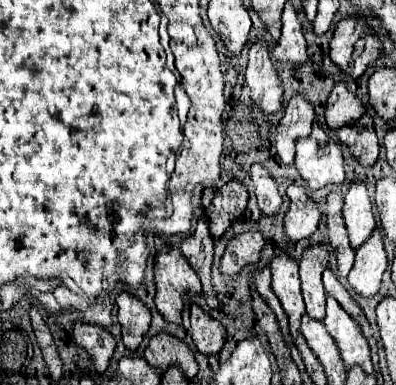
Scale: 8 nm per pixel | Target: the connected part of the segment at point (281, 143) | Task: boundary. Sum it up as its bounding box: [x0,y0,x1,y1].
[276,95,314,165]

